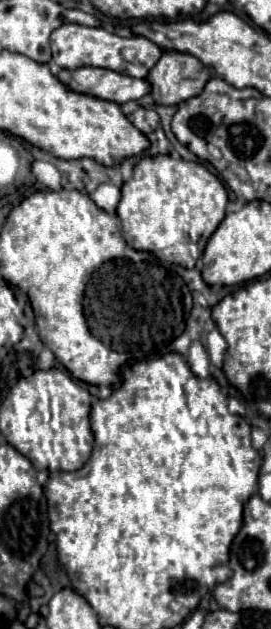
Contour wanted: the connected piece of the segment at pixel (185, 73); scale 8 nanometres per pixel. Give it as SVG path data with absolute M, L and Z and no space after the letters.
M163 53L145 77L151 85L151 97L157 105L179 105L199 95L213 73L199 59L187 53Z

